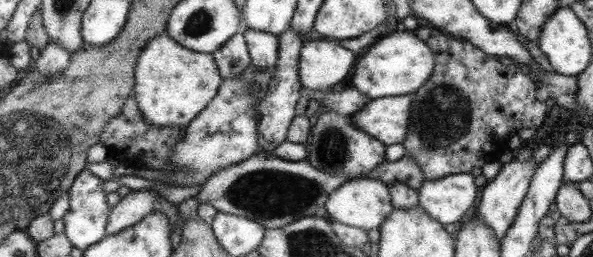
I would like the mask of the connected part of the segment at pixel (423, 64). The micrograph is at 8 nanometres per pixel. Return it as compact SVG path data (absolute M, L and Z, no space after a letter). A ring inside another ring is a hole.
M394 33L380 39L358 63L350 85L371 99L396 97L414 93L420 89L435 69L435 54L427 43L410 33Z

